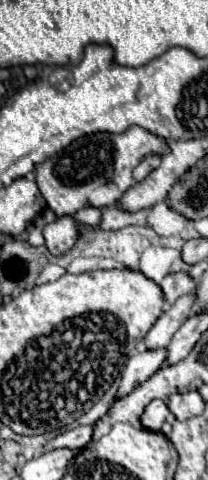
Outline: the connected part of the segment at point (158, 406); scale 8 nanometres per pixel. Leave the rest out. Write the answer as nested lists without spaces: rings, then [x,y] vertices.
[[[153,399],[147,407],[145,407],[145,413],[141,417],[141,423],[145,429],[151,429],[151,431],[159,431],[161,425],[167,421],[169,417],[169,407],[163,399]]]

